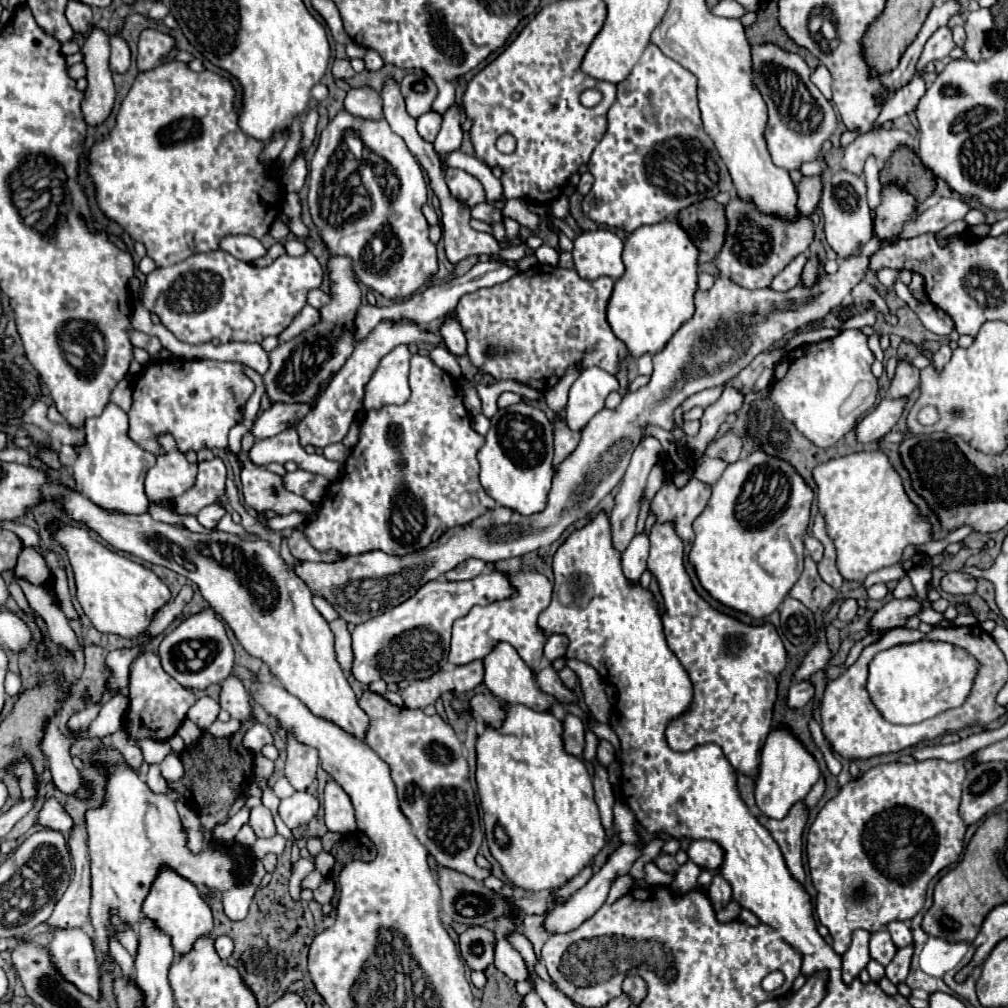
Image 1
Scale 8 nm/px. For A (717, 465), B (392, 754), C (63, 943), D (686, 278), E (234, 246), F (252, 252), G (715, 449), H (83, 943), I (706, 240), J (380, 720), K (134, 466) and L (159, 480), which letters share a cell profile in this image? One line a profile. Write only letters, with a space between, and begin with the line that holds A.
A
B J
C H
D
E F
G
I
K
L

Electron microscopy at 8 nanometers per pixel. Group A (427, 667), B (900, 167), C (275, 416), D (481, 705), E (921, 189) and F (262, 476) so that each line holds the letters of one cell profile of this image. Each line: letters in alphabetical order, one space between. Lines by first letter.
A
B E
C
D
F

